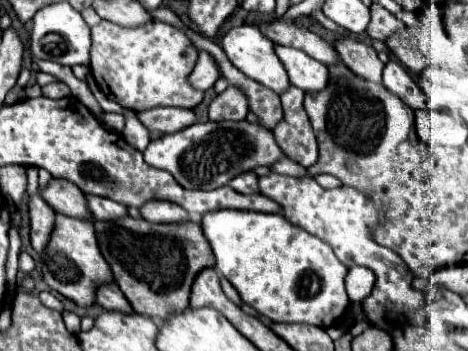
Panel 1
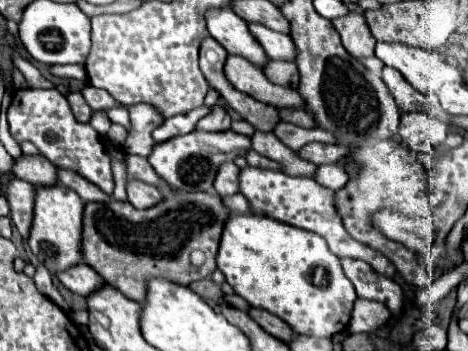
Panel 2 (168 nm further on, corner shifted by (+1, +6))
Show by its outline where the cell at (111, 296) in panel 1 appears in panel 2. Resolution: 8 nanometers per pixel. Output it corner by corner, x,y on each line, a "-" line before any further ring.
76,264
64,272
58,272
56,276
64,288
68,288
74,294
88,296
96,288
102,286
102,278
86,264

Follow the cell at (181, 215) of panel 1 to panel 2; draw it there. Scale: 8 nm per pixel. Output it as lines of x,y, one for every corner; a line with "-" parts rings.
128,180
128,182
126,182
126,194
128,194
128,202
130,202
134,208
138,208
138,210
150,208
150,206
158,204
158,200
164,198
164,196
158,192
156,186
144,184
144,182
138,182
138,180

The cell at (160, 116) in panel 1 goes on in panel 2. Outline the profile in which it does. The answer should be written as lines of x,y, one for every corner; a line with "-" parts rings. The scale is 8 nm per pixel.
150,104
128,106
128,112
130,112
130,130
122,148
126,154
150,156
154,148
152,130
164,122
162,116
158,116
158,112
150,108

